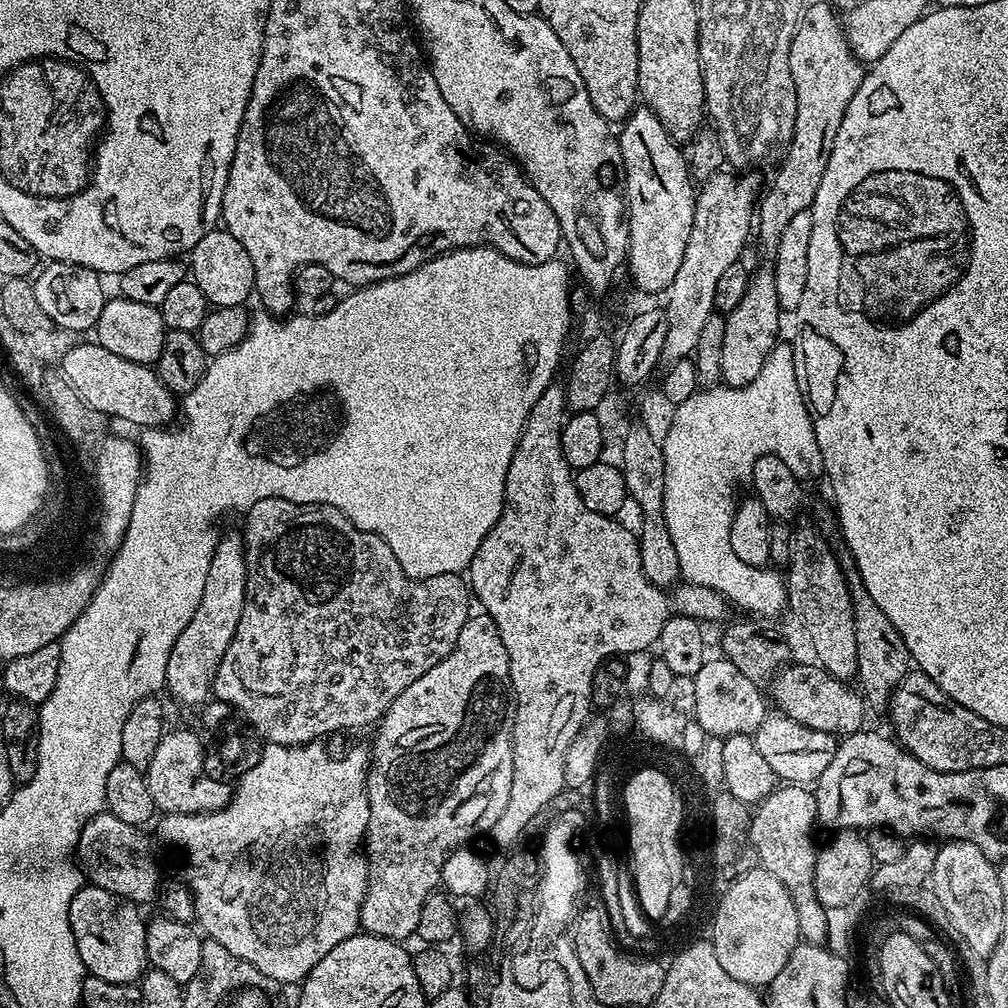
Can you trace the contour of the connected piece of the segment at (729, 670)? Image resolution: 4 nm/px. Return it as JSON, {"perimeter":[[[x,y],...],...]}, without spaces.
{"perimeter":[[[723,658],[705,659],[704,665],[698,670],[696,676],[691,677],[690,684],[692,684],[692,710],[690,709],[690,712],[692,716],[696,715],[695,727],[707,732],[709,737],[752,736],[758,730],[758,726],[762,726],[766,715],[766,709],[764,709],[765,693],[763,696],[760,693],[763,692],[761,685],[750,682],[750,678],[746,678],[746,674],[742,674],[742,670],[738,670],[738,666],[734,666],[734,662]]]}

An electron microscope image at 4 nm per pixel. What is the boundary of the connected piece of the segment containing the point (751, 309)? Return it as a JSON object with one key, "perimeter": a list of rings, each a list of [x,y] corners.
{"perimeter":[[[765,262],[760,269],[753,271],[748,278],[746,294],[742,302],[734,306],[732,312],[724,316],[726,335],[722,338],[721,381],[730,388],[745,388],[758,374],[772,349],[778,343],[776,335],[780,332],[782,309],[778,302],[778,289],[774,287],[774,270],[771,263]]]}

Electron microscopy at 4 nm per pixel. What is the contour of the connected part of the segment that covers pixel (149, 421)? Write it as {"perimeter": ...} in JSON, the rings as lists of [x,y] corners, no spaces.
{"perimeter":[[[77,342],[62,359],[62,376],[90,407],[113,421],[140,424],[141,429],[163,428],[175,421],[172,419],[176,412],[178,416],[177,397],[160,381],[155,367],[118,358],[98,342],[91,343]]]}

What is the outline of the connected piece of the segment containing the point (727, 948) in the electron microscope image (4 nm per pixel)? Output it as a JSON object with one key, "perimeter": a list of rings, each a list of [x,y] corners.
{"perimeter":[[[758,867],[751,876],[745,876],[728,894],[720,908],[716,924],[716,951],[718,966],[743,984],[760,990],[771,984],[782,971],[790,954],[801,943],[800,915],[782,882],[766,869]]]}

